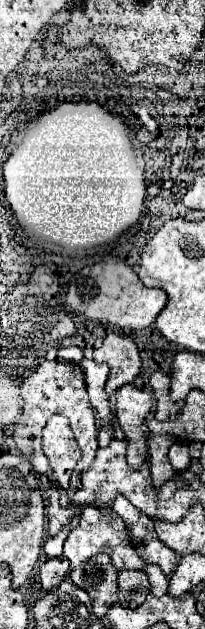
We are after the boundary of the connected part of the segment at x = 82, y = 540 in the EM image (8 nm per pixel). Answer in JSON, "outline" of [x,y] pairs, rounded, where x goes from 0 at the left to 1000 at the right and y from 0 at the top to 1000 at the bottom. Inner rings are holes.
{"outline":[[[415,804],[395,814],[395,827],[376,833],[366,843],[337,846],[327,859],[317,859],[317,878],[307,884],[337,890],[346,906],[376,903],[395,893],[415,893],[424,887],[483,881],[483,878],[522,878],[551,890],[551,900],[571,906],[600,903],[649,903],[649,906],[688,906],[698,903],[698,890],[668,881],[668,874],[649,871],[649,865],[629,862],[620,852],[620,839],[610,830],[580,824],[580,817],[561,817],[551,811],[502,811],[502,808],[463,808],[463,804]]]}

